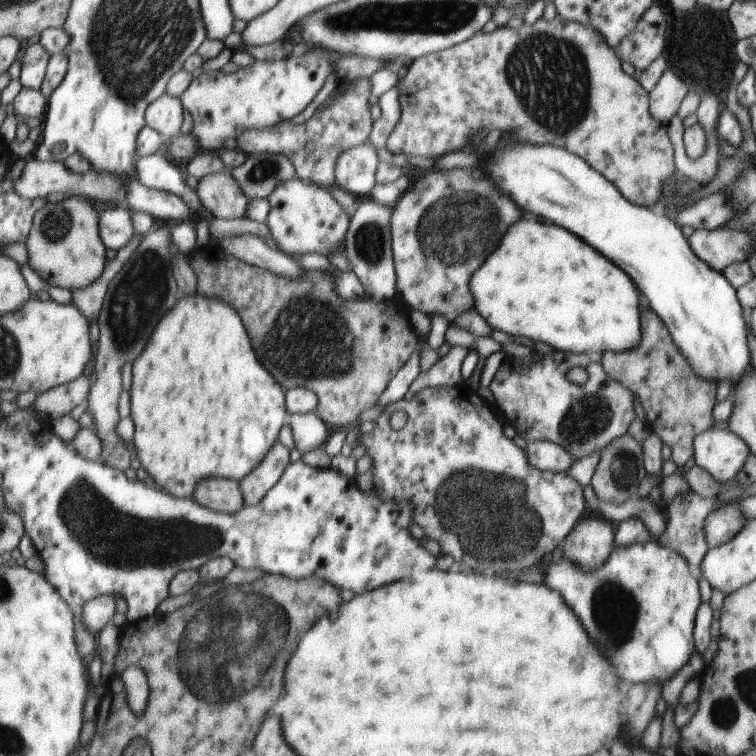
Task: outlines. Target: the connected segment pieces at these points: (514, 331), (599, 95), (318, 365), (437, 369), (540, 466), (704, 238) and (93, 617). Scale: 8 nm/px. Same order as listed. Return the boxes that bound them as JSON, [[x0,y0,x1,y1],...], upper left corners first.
[[471,214,642,357],[387,16,676,208],[188,242,418,431],[410,346,469,395],[526,441,574,472],[689,227,755,272],[81,595,118,636]]

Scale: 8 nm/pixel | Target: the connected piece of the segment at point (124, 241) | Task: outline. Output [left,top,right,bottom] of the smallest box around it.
[101,206,136,251]

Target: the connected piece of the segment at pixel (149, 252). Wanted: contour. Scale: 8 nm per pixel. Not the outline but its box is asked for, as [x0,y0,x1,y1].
[88,226,180,466]

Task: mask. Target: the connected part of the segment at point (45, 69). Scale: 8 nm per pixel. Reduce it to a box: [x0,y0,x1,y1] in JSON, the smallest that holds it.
[21,43,52,89]

